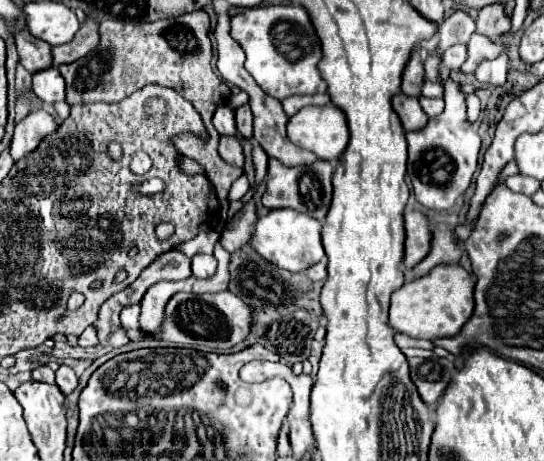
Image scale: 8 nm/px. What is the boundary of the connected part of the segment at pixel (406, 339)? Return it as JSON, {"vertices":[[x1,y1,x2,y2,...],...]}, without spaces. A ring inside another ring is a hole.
{"vertices":[[396,334,396,344,400,348,406,348,406,346,412,346,412,348,426,348,426,350,432,350,434,344,428,342,428,340,416,340,416,338,410,338,410,336,404,336,404,334]]}

